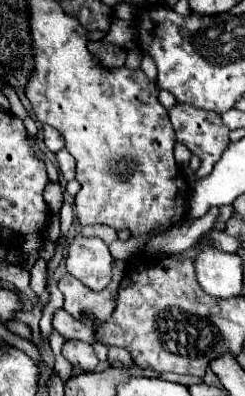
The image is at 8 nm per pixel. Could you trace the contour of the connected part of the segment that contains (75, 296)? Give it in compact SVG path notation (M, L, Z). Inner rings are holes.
M114 261L114 273L110 287L100 291L90 291L86 285L82 285L76 277L66 275L58 281L60 291L64 293L64 311L68 311L74 319L80 323L86 323L90 329L98 329L116 309L116 297L118 297L118 285L124 277L124 265L120 261Z

